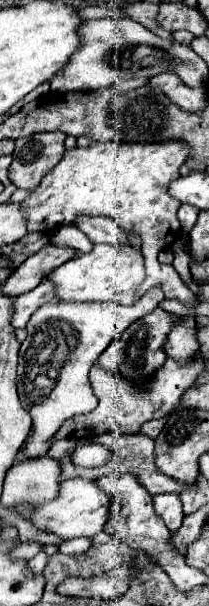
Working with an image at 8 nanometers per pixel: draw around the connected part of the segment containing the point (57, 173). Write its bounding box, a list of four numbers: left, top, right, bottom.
[23,140,193,304]

